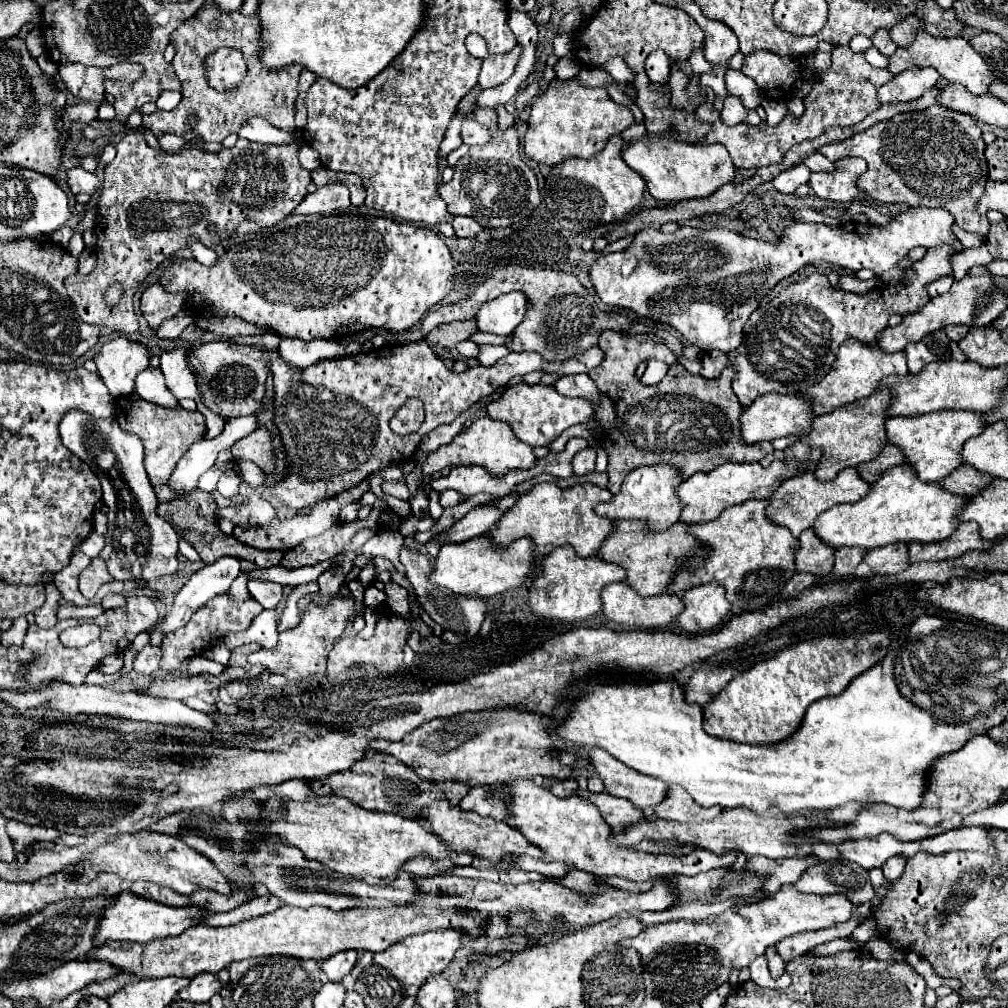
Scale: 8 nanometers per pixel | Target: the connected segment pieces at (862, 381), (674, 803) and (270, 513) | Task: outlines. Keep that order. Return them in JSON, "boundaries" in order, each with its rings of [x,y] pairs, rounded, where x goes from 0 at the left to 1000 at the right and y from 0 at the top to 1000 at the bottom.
{"boundaries":[[[[841,336],[841,338],[837,338],[833,342],[829,358],[827,358],[825,366],[821,368],[821,372],[812,382],[807,382],[806,386],[800,386],[792,390],[802,394],[804,406],[806,406],[808,412],[817,412],[817,410],[823,410],[825,406],[829,406],[833,402],[839,402],[839,400],[845,400],[845,398],[853,396],[853,394],[865,392],[871,386],[871,380],[879,372],[897,372],[897,370],[901,370],[897,350],[881,350],[881,352],[877,352],[869,342],[863,344],[863,342],[849,340],[849,338]]],[[[665,781],[663,791],[649,801],[651,811],[663,813],[663,814],[675,814],[675,816],[694,816],[694,814],[704,814],[710,809],[716,807],[716,801],[694,801],[681,783],[677,781]]],[[[244,479],[238,481],[238,491],[246,493],[246,499],[244,501],[238,501],[238,503],[222,503],[222,505],[216,505],[214,517],[218,517],[220,513],[224,513],[234,523],[248,525],[248,523],[260,523],[260,521],[264,521],[264,519],[268,519],[270,515],[276,513],[274,503],[268,501],[266,497],[258,495],[256,491],[252,491],[252,487]]]]}

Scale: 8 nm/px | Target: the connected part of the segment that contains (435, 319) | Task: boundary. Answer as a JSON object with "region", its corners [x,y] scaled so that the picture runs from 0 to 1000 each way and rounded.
{"region":[[[502,263],[492,266],[490,272],[481,276],[478,283],[477,280],[472,283],[462,297],[427,309],[419,318],[419,330],[427,330],[433,322],[465,317],[471,314],[480,300],[506,289],[516,289],[522,293],[524,311],[520,313],[520,318],[510,326],[508,334],[504,334],[502,344],[506,348],[532,348],[538,352],[540,358],[563,358],[565,354],[587,346],[593,340],[597,328],[619,328],[627,320],[627,316],[621,313],[615,314],[615,311],[595,309],[595,305],[591,303],[591,295],[567,271],[528,263]]]}

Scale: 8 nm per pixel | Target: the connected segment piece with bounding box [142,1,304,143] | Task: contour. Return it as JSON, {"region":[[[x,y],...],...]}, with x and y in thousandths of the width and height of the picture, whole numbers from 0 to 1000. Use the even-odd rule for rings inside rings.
{"region":[[[206,1],[202,3],[200,11],[192,17],[188,17],[183,25],[179,25],[171,33],[171,43],[175,45],[175,55],[171,61],[171,66],[175,74],[181,80],[181,100],[171,110],[153,110],[149,114],[143,114],[141,124],[147,126],[155,136],[169,130],[183,138],[200,136],[202,140],[220,140],[228,132],[234,132],[238,124],[248,116],[260,116],[272,126],[290,132],[292,126],[292,100],[296,96],[296,76],[300,72],[300,64],[290,64],[280,70],[266,70],[256,61],[256,41],[258,41],[258,21],[254,15],[240,15],[238,11],[222,13],[214,7],[210,7]],[[216,47],[230,47],[240,51],[242,61],[246,64],[246,74],[238,82],[236,88],[230,92],[216,92],[204,84],[202,72],[200,72],[200,59],[210,53]],[[188,116],[192,116],[192,122],[188,124]]]}

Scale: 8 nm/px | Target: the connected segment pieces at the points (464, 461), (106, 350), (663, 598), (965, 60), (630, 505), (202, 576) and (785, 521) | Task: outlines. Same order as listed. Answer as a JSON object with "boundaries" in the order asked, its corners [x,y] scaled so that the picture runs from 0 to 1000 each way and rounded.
{"boundaries":[[[[486,414],[472,416],[464,424],[460,424],[444,441],[438,441],[437,445],[429,447],[419,463],[421,471],[429,471],[431,467],[444,465],[444,463],[462,463],[462,461],[476,461],[484,465],[490,471],[500,471],[506,465],[526,465],[532,459],[532,453],[528,449],[528,443],[518,439],[510,434],[504,420],[490,418]]],[[[115,334],[101,342],[93,352],[97,372],[113,394],[129,392],[137,368],[149,362],[149,348],[141,340],[133,340],[123,334]]],[[[605,578],[597,584],[597,610],[607,616],[611,622],[619,626],[653,626],[669,616],[669,612],[679,604],[675,592],[667,592],[663,588],[655,588],[649,592],[635,592],[627,582],[617,578]]],[[[917,29],[909,31],[909,37],[903,47],[891,47],[889,53],[881,57],[881,70],[885,74],[891,74],[903,66],[927,66],[938,80],[956,84],[964,94],[980,92],[980,84],[986,80],[984,70],[980,68],[974,55],[956,37],[937,39],[937,37],[927,37]]],[[[651,461],[651,463],[633,463],[617,479],[613,491],[607,491],[605,497],[595,499],[589,503],[589,509],[607,517],[613,515],[631,515],[637,517],[645,527],[659,527],[667,523],[675,515],[677,501],[669,491],[669,485],[677,479],[671,467],[665,461]]],[[[220,553],[218,557],[196,564],[175,590],[169,608],[165,608],[173,610],[173,624],[179,624],[185,616],[188,616],[188,612],[200,600],[204,600],[204,596],[222,590],[228,584],[228,578],[236,572],[236,568],[238,557],[232,553]]],[[[843,463],[843,465],[835,465],[835,467],[829,471],[829,475],[825,475],[825,477],[812,477],[812,475],[802,467],[802,469],[798,469],[798,471],[792,471],[792,473],[786,473],[786,475],[782,475],[782,477],[778,477],[778,479],[770,485],[770,489],[766,489],[766,493],[762,495],[764,501],[760,503],[760,511],[762,511],[762,515],[764,515],[766,519],[776,521],[776,523],[782,523],[784,529],[786,529],[788,533],[792,533],[798,525],[806,523],[808,515],[810,515],[815,507],[819,507],[819,505],[823,505],[823,503],[827,503],[827,501],[831,501],[831,499],[847,499],[847,497],[851,497],[853,493],[857,493],[861,485],[863,485],[863,481],[857,479],[857,477],[853,477],[849,465],[845,465],[845,463]]]]}

